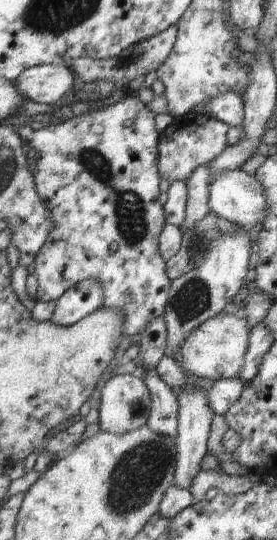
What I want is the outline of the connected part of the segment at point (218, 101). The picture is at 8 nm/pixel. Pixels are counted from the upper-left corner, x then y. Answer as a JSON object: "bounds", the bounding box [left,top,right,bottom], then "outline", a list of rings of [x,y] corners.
{"bounds":[191,93,244,127],"outline":[[[225,93],[209,103],[197,105],[191,112],[215,117],[230,127],[239,127],[244,119],[244,102],[241,95]]]}

